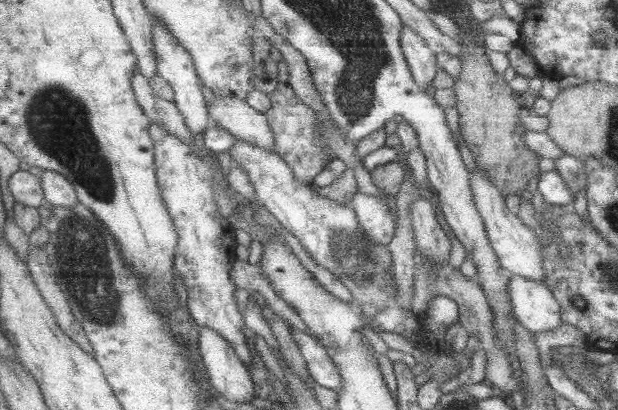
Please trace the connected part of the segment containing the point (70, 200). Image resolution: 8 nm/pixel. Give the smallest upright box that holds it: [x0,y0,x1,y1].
[42,171,80,208]

